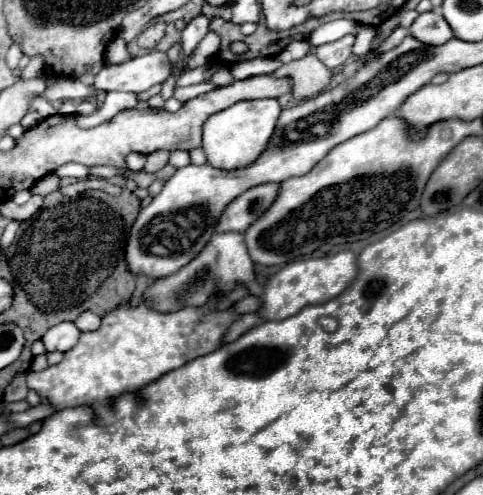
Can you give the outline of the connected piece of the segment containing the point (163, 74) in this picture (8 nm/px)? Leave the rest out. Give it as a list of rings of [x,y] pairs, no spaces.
[[[150,51],[120,65],[106,65],[96,75],[96,87],[102,91],[140,93],[162,83],[172,73],[172,63],[164,51]]]

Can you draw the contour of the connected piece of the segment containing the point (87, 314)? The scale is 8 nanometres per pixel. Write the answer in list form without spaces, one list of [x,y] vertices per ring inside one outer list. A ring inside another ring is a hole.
[[[82,311],[74,323],[80,331],[96,331],[100,327],[100,317],[94,311]]]

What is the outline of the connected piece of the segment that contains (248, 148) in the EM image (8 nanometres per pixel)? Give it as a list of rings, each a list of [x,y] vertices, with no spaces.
[[[254,99],[254,101],[238,101],[236,105],[210,115],[204,123],[202,149],[208,157],[208,163],[218,169],[240,169],[240,165],[248,165],[248,161],[256,161],[256,157],[268,145],[268,137],[276,127],[280,105],[276,99]]]

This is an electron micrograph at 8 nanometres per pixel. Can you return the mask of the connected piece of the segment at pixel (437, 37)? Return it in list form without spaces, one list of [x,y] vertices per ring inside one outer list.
[[[428,11],[418,15],[410,27],[410,35],[416,37],[418,41],[424,41],[426,45],[444,45],[454,37],[450,25],[438,11]]]

